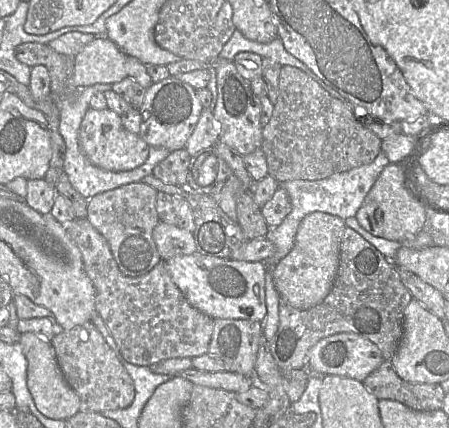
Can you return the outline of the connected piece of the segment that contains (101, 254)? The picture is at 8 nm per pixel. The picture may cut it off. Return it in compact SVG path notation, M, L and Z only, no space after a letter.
M75 219L66 225L67 232L81 252L84 270L95 288L96 312L102 317L118 347L117 355L123 361L137 366L151 366L170 358L195 358L208 353L212 333L213 319L193 308L172 281L165 262L176 256L191 255L196 252L192 233L174 225L160 222L153 230L161 262L149 273L141 277L123 275L113 258L106 239L85 219Z

